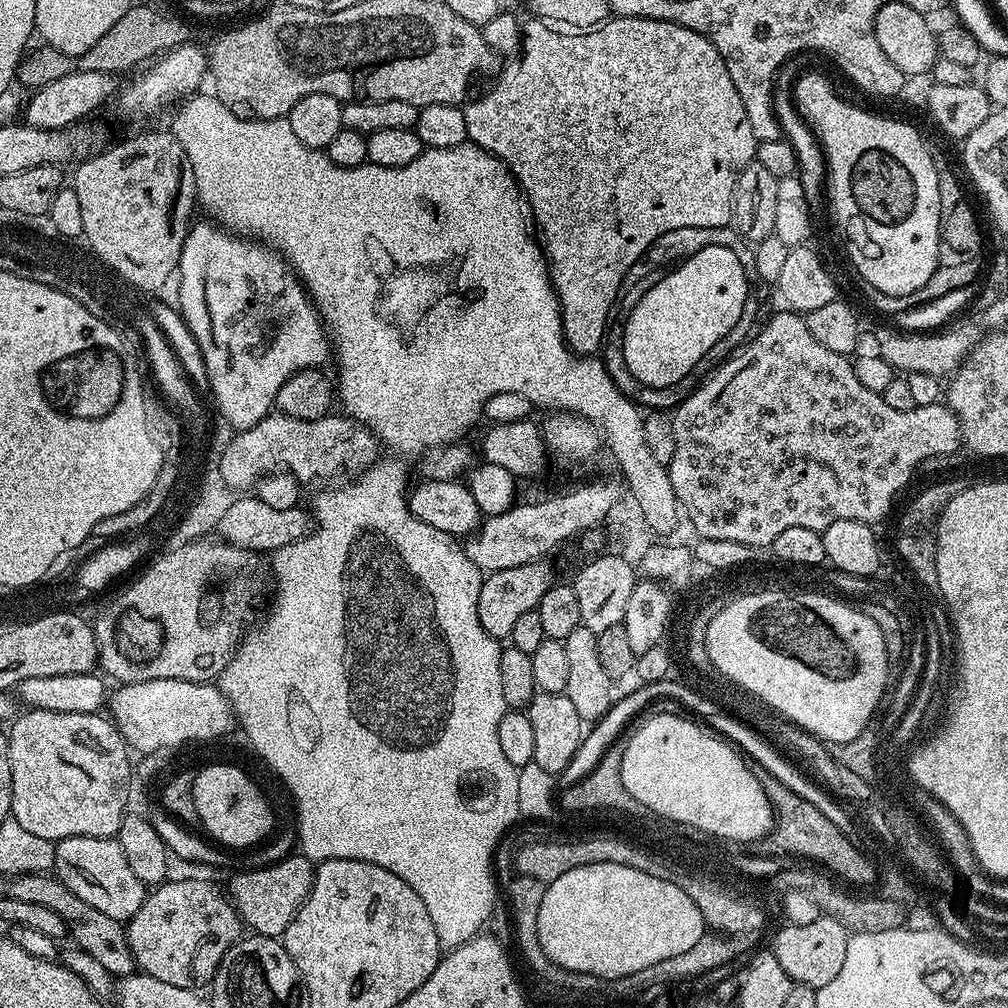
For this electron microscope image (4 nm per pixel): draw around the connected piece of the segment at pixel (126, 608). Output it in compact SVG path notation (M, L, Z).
M203 538L200 540L191 540L181 543L173 552L168 552L165 556L160 556L137 580L133 579L130 583L128 595L119 603L111 601L108 609L101 614L97 620L94 620L94 629L96 631L96 645L100 655L98 664L105 677L113 676L116 682L120 684L133 684L134 682L150 682L158 678L174 678L175 680L185 680L186 682L198 682L206 684L215 681L220 675L220 671L230 663L236 649L240 646L240 641L244 639L249 631L252 619L256 616L256 607L264 600L264 595L270 592L270 564L267 559L259 552L251 552L245 548L239 548L233 544L227 544L219 538Z

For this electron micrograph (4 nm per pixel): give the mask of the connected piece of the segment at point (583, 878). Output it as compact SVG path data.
M594 862L593 865L578 866L577 869L567 871L563 876L546 885L538 911L537 940L552 963L565 968L567 972L578 972L581 976L595 976L597 980L609 982L614 982L618 978L626 978L630 974L638 974L638 970L646 970L650 966L662 963L666 958L686 954L686 950L690 950L694 942L704 937L706 929L702 910L692 900L692 895L686 894L684 886L676 885L676 883L675 879L654 878L654 874L642 874L642 870L634 870L634 866L618 866L613 862Z

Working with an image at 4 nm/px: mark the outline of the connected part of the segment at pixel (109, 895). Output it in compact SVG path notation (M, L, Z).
M75 836L55 841L56 863L54 875L82 902L90 902L94 910L102 910L109 918L121 922L131 920L142 906L146 895L146 886L130 870L126 854L122 854L119 839L106 836Z

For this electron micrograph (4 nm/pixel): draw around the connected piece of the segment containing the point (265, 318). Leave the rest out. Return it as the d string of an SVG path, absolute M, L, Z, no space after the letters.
M193 223L184 238L178 269L178 311L201 347L206 374L209 381L216 384L222 412L235 423L238 432L244 432L273 411L276 395L286 378L307 368L320 368L327 360L329 363L330 337L308 289L275 248L255 238L233 234L215 223L207 223Z

